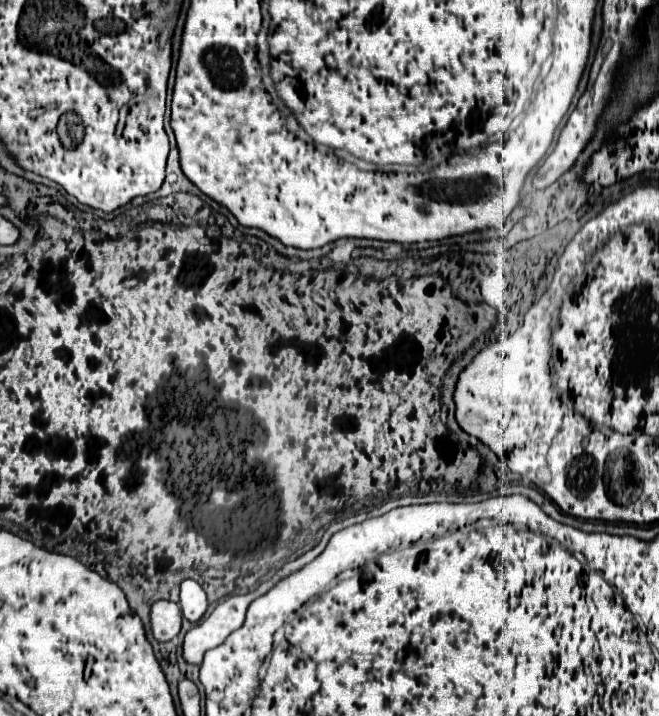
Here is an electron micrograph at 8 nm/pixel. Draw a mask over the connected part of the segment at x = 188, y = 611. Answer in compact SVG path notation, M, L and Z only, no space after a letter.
M184 580L180 584L180 610L182 616L190 622L198 622L206 608L208 608L208 600L206 600L206 592L202 590L202 586L196 580Z

